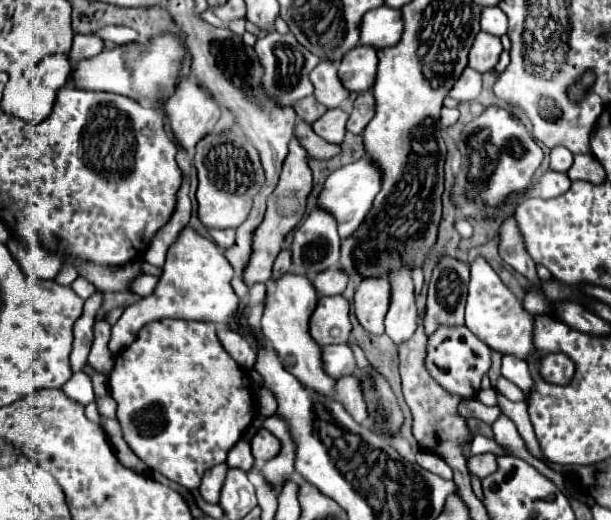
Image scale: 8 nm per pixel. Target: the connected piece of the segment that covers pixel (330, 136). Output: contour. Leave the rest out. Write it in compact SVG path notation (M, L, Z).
M339 108L327 110L321 118L317 118L311 126L315 130L317 136L321 136L323 140L331 142L331 144L341 144L345 138L345 124L347 124L349 114L345 114Z

